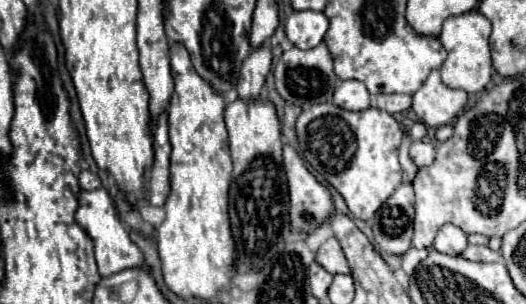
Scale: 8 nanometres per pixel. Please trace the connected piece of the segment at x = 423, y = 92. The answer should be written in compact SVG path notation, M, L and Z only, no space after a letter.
M432 71L426 83L414 93L412 111L428 129L452 123L466 107L468 93L464 89L450 89L442 83L440 71Z

